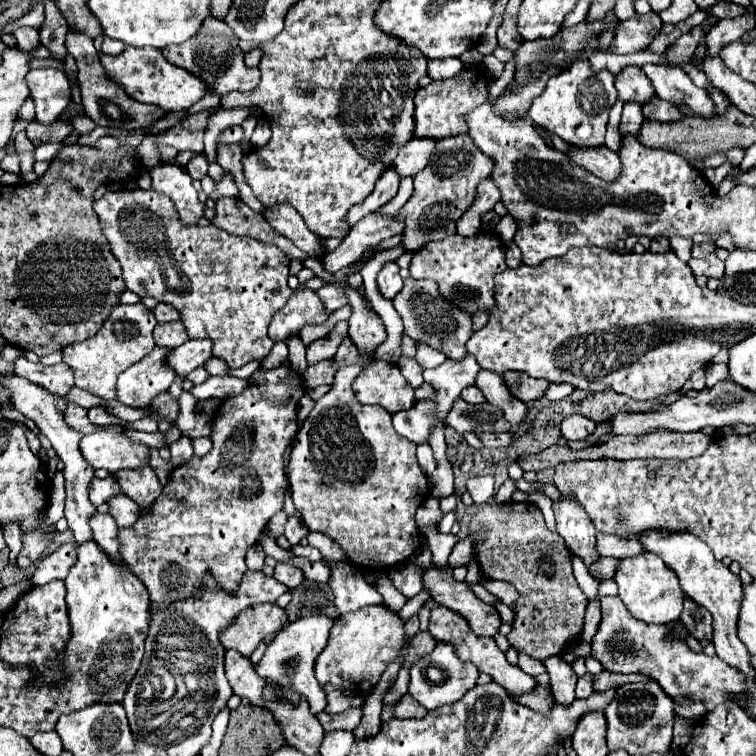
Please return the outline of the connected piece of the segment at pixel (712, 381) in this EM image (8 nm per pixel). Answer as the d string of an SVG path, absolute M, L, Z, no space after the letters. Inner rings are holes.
M712 363L706 367L706 387L714 387L716 383L728 379L728 365L726 363Z

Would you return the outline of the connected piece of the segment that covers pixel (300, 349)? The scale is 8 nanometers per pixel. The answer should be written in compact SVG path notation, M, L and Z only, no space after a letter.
M290 337L288 339L288 349L290 349L290 367L296 371L296 373L304 373L306 371L306 347L304 343L300 341L300 337Z

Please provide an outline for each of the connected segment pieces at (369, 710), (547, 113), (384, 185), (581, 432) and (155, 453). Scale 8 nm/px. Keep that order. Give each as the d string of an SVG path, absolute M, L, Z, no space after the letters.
M392 663L384 675L382 675L378 684L374 687L374 692L368 699L366 699L366 707L364 707L364 715L362 715L362 721L360 725L354 729L354 735L356 739L364 739L364 737L374 737L380 733L381 722L381 711L383 708L383 697L384 693L390 688L390 685L396 679L400 667L398 663Z
M574 61L568 71L562 71L562 75L552 77L546 85L546 91L538 99L534 99L530 107L530 119L546 131L564 139L566 143L596 147L604 145L608 113L616 99L618 93L614 87L614 75L610 75L608 71L594 75L590 71L588 61Z
M386 169L384 175L382 175L382 179L378 179L374 191L372 191L362 203L354 205L354 207L348 211L348 217L346 217L348 225L352 227L352 225L358 223L364 215L368 215L368 213L380 209L382 205L386 205L386 203L396 195L398 185L400 185L400 175L394 175L394 171Z
M568 415L560 425L562 437L566 437L570 441L586 439L594 429L596 429L596 423L592 419L582 417L582 415Z
M150 447L150 458L149 465L156 471L156 475L162 484L162 486L166 485L172 476L172 470L174 470L174 465L172 465L171 461L164 461L160 455L159 450L154 447Z

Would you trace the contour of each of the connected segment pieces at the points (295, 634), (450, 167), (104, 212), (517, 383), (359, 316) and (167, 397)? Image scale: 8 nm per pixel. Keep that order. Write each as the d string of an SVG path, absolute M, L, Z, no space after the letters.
M324 613L300 617L294 623L286 623L278 631L274 641L268 645L262 661L256 665L258 675L268 679L268 687L274 693L288 695L288 699L294 699L294 703L298 703L300 695L304 695L308 699L310 711L314 715L322 713L326 707L326 693L322 691L322 687L318 685L316 677L314 677L314 659L326 647L328 633L330 633L332 625L334 625L334 619Z
M468 135L448 137L438 141L430 163L414 177L414 195L398 211L398 217L406 221L402 231L402 245L406 251L420 249L424 243L444 239L456 233L456 219L470 207L476 195L476 185L490 175L492 161L474 147Z
M128 189L106 191L102 199L94 201L94 211L96 211L96 215L98 215L100 223L102 223L102 231L104 231L106 239L108 239L108 243L110 243L110 249L112 249L114 257L120 261L122 275L124 275L126 287L128 287L130 291L134 291L134 293L140 295L140 297L148 295L148 297L154 297L156 301L170 303L172 307L176 307L176 309L180 311L180 315L182 315L182 323L186 325L188 337L190 337L190 339L206 339L206 337L212 339L212 341L214 341L214 349L212 349L214 357L224 359L232 369L242 367L244 363L248 363L248 361L252 361L252 359L262 361L262 359L268 355L268 351L270 351L272 345L274 345L274 341L268 337L270 319L272 319L272 315L290 299L290 295L294 293L294 291L288 287L288 283L286 283L290 259L288 259L278 247L258 243L258 241L252 239L252 237L230 235L230 233L226 233L224 229L212 227L212 225L208 225L208 227L184 227L184 225L178 221L178 217L176 217L176 211L174 211L172 201L170 201L166 195L162 195L162 193L158 193L158 191L152 191L152 189L148 189L148 191L146 191L146 189L134 189L134 191L128 191Z
M506 371L506 375L502 375L502 379L504 379L506 387L510 387L510 393L514 397L522 399L524 403L534 403L552 385L552 383L546 383L546 379L534 379L530 375L518 375L518 371Z
M346 287L346 297L348 305L352 307L352 315L348 319L348 335L352 343L358 347L358 351L374 351L388 337L380 315L368 307L364 295L360 295L354 287Z
M164 391L162 395L158 395L158 399L154 399L154 403L150 403L150 407L144 407L148 411L148 417L154 421L168 421L168 423L176 423L178 415L180 415L180 405L178 401L170 395L170 391Z

